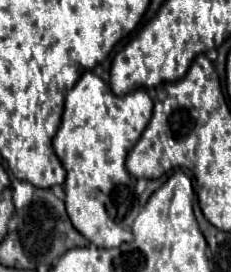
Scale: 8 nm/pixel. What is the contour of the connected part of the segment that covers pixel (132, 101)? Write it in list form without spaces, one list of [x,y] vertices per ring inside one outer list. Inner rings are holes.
[[[87,71],[65,97],[63,121],[61,121],[59,131],[53,137],[53,149],[67,171],[65,205],[67,205],[69,219],[73,227],[97,247],[113,249],[129,239],[129,233],[127,233],[129,225],[125,221],[123,205],[127,203],[129,197],[135,197],[135,179],[129,175],[125,167],[125,159],[129,151],[133,149],[133,145],[139,141],[147,123],[151,121],[151,115],[153,115],[153,101],[145,89],[137,89],[125,97],[117,97],[91,71]]]

